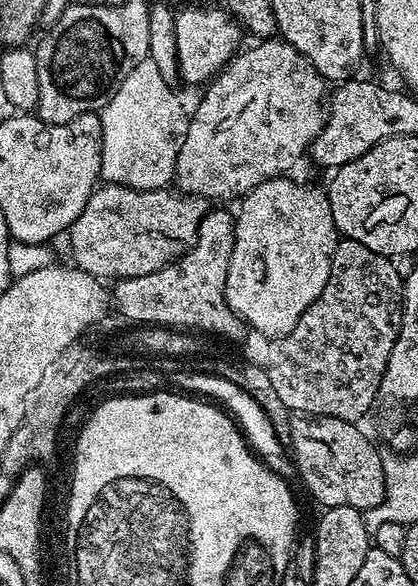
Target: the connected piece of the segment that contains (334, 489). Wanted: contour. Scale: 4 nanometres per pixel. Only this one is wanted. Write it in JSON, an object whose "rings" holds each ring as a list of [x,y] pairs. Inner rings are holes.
{"rings":[[[294,416],[290,420],[290,437],[288,450],[297,477],[301,478],[309,494],[320,504],[319,507],[354,507],[360,511],[368,511],[383,502],[386,495],[382,459],[383,451],[378,451],[370,443],[370,438],[361,430],[358,422],[349,422],[339,418],[320,418],[317,416]]]}

